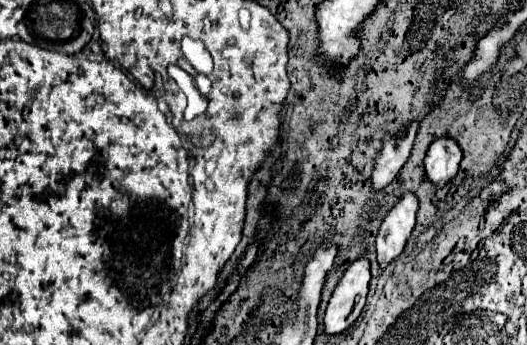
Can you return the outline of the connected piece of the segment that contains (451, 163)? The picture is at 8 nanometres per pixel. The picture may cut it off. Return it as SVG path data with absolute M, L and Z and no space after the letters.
M449 135L435 139L429 149L427 149L427 157L425 157L425 171L427 177L443 187L445 183L449 183L457 171L459 171L459 161L461 161L461 149L457 145L457 141Z

